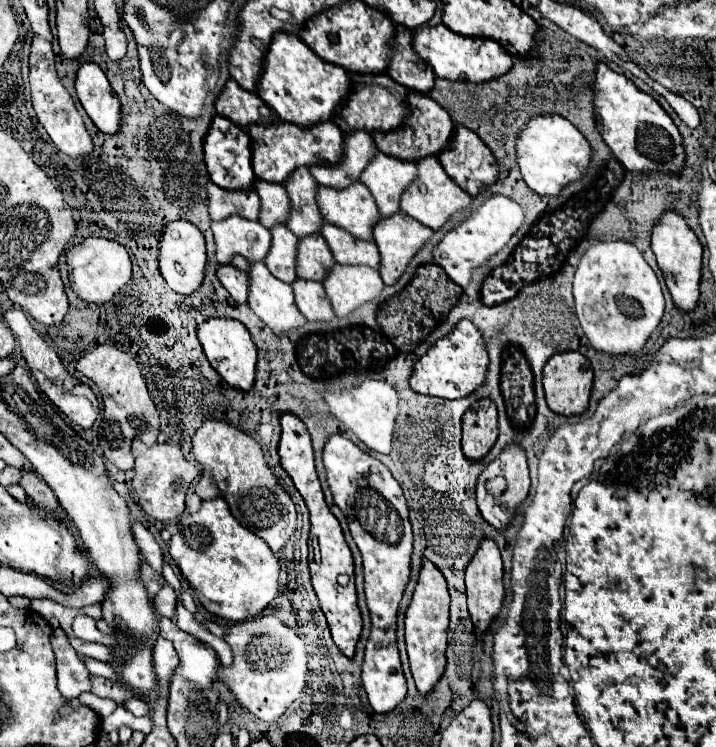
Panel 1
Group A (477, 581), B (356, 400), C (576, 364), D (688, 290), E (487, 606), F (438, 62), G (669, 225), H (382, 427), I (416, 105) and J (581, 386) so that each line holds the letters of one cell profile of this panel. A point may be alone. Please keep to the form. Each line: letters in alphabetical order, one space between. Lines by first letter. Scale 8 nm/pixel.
A E
B H
C J
D G
F
I

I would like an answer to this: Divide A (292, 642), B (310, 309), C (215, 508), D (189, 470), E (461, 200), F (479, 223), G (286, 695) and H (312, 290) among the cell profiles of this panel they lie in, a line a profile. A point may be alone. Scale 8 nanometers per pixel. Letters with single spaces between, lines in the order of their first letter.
A G
B H
C
D
E
F

